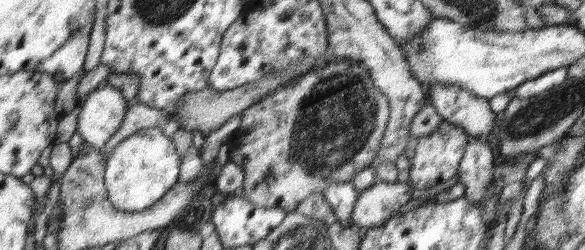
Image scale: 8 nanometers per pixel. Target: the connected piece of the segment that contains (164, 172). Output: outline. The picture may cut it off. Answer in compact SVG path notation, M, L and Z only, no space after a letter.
M162 127L142 129L121 141L105 163L108 199L122 211L142 211L168 193L178 179L180 159L174 143L162 133Z

